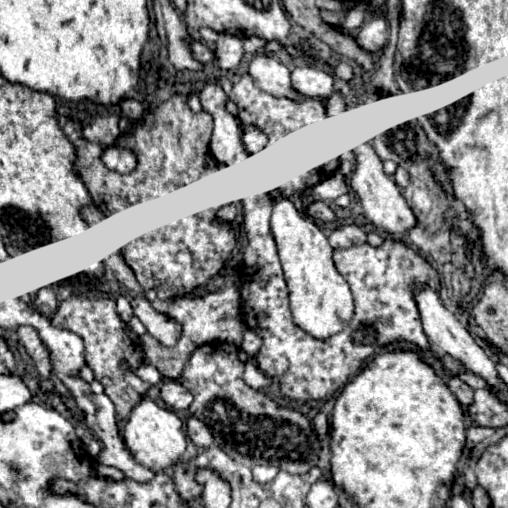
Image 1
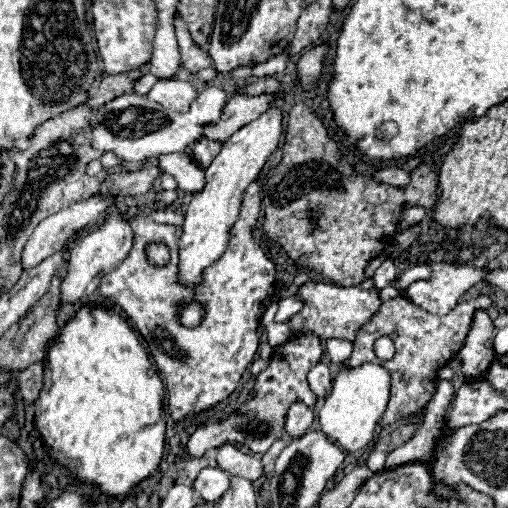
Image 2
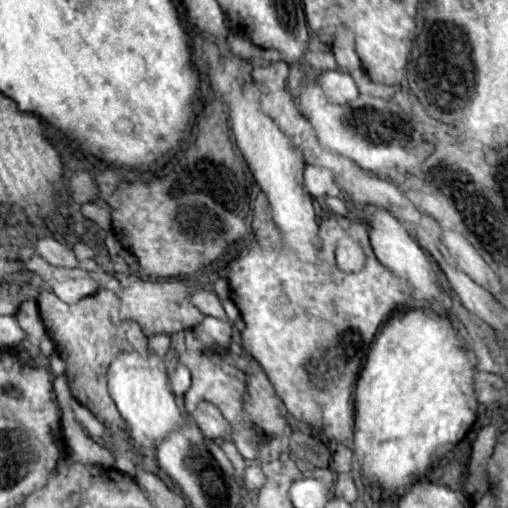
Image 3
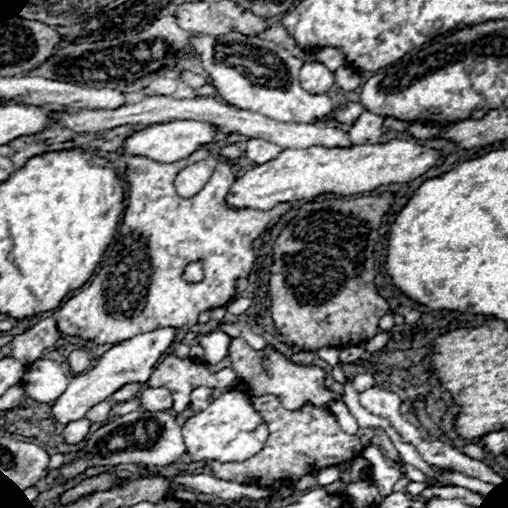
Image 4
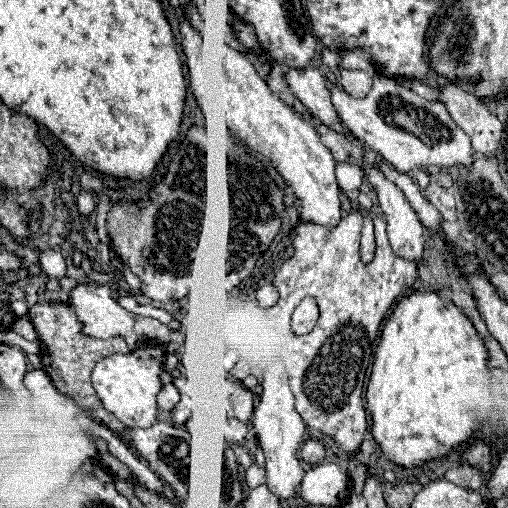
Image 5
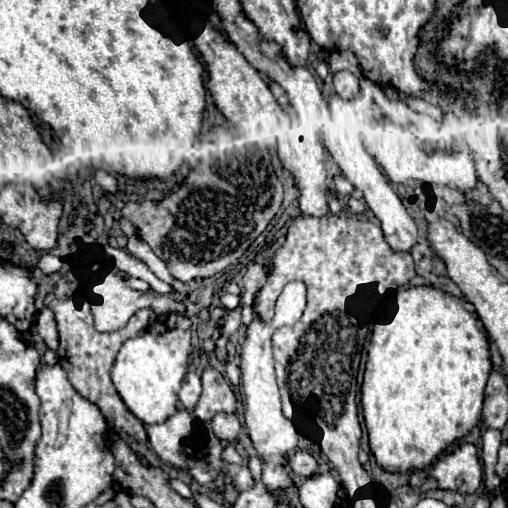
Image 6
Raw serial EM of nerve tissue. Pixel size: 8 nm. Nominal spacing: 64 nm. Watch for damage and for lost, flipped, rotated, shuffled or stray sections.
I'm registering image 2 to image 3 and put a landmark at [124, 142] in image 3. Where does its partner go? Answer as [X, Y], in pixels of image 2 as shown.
[388, 144]

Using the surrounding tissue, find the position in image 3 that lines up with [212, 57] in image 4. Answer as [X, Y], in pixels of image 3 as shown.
[425, 158]

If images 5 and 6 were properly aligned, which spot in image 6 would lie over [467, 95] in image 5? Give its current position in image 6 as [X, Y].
[447, 107]

